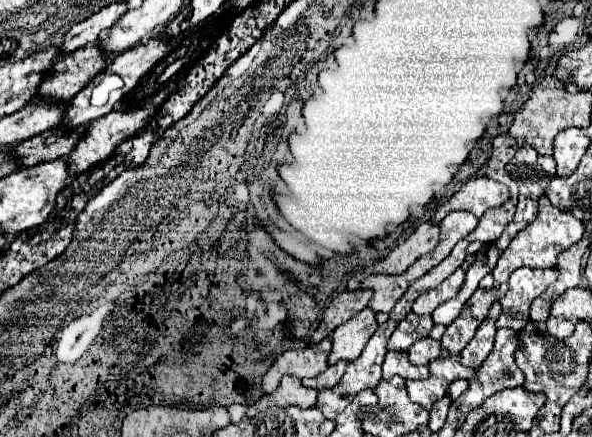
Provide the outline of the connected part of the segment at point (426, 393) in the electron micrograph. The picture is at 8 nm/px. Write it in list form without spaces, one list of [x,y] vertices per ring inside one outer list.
[[[446,357],[428,363],[430,375],[428,379],[412,381],[406,379],[406,391],[414,403],[424,409],[432,409],[434,401],[442,399],[448,391],[448,385],[456,379],[472,379],[476,375],[474,369],[468,369],[460,363],[460,357]]]

